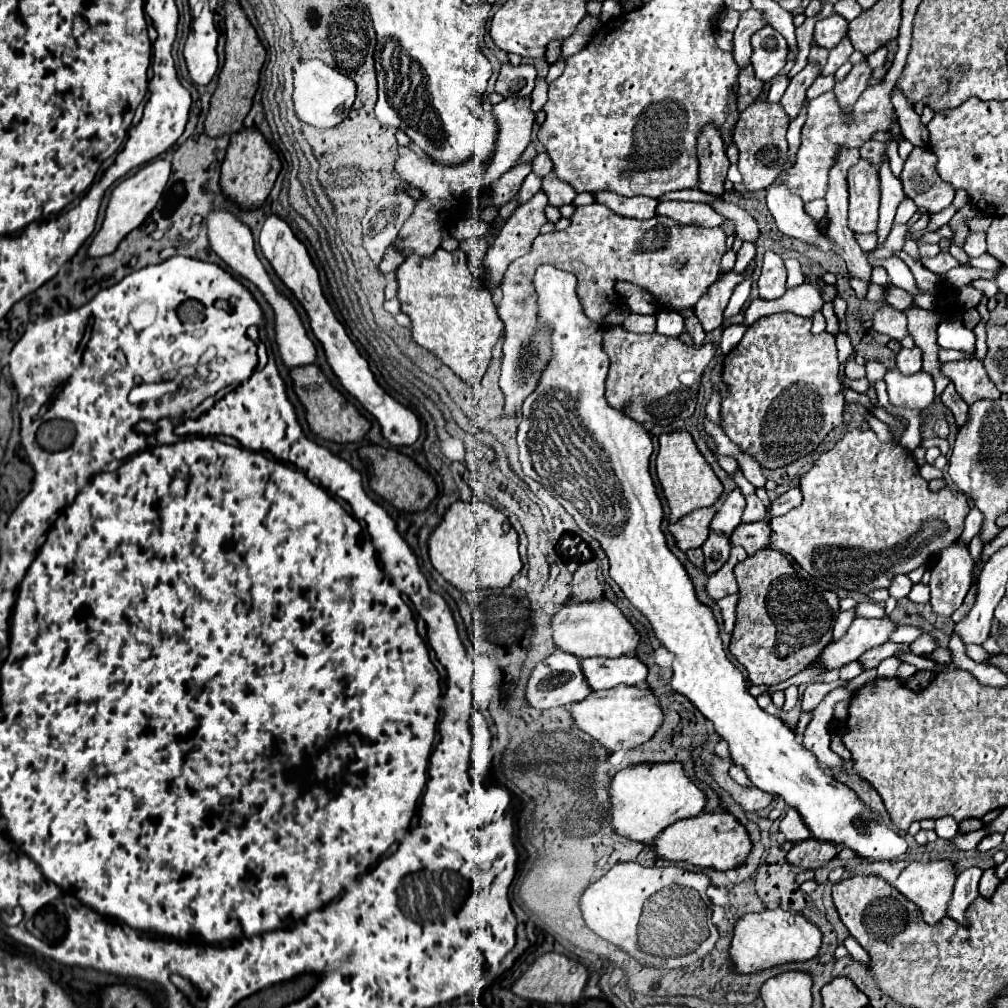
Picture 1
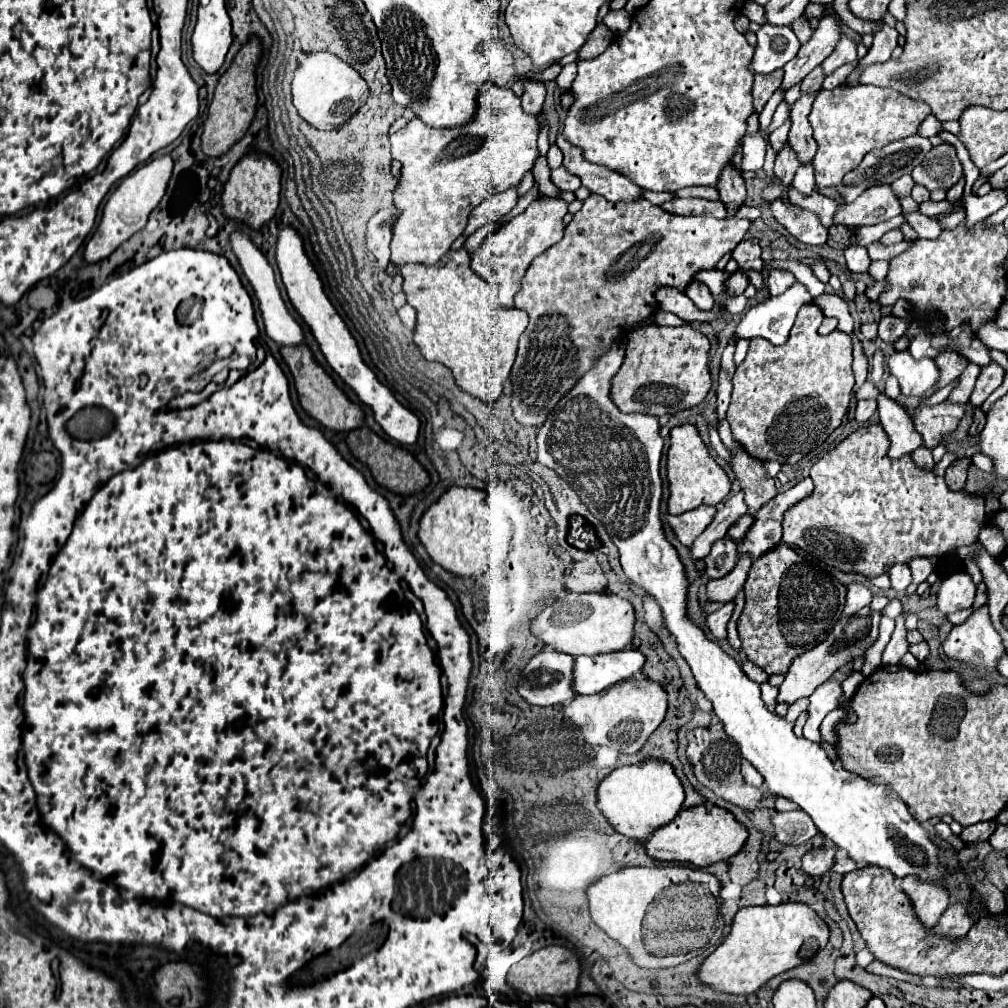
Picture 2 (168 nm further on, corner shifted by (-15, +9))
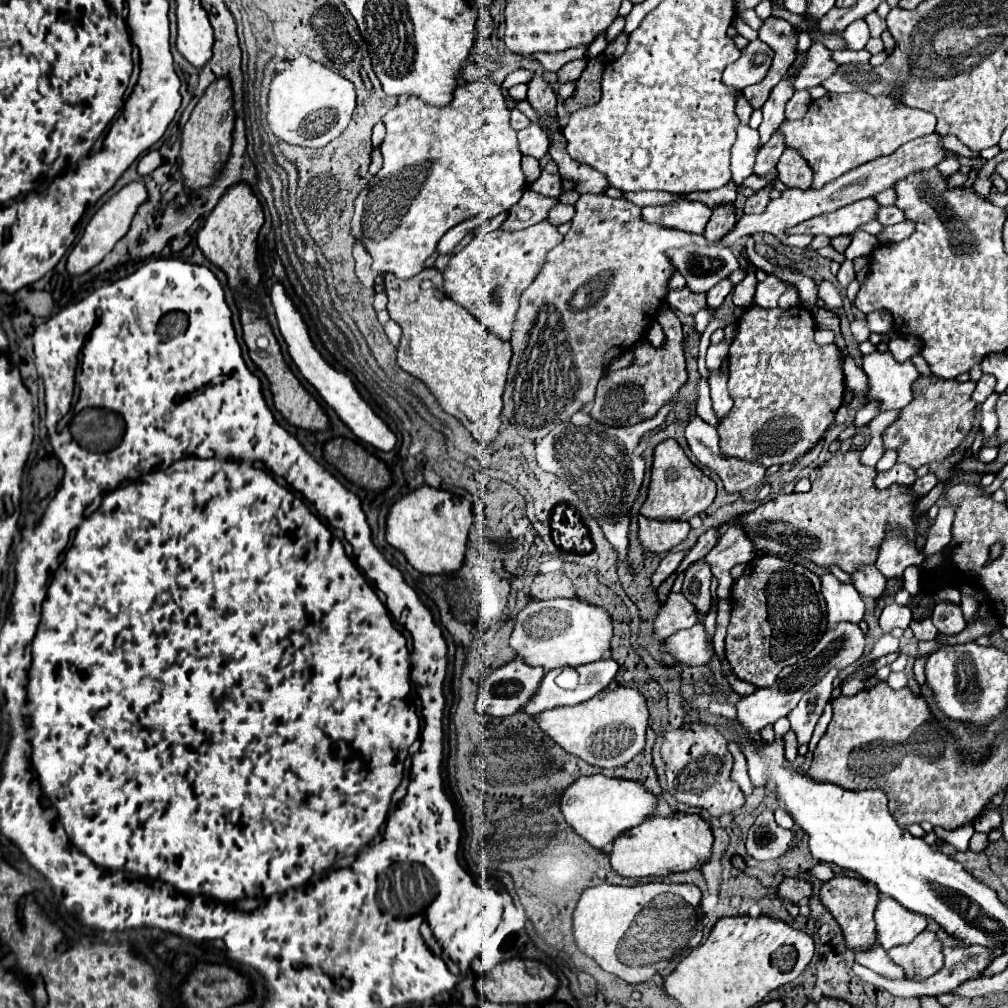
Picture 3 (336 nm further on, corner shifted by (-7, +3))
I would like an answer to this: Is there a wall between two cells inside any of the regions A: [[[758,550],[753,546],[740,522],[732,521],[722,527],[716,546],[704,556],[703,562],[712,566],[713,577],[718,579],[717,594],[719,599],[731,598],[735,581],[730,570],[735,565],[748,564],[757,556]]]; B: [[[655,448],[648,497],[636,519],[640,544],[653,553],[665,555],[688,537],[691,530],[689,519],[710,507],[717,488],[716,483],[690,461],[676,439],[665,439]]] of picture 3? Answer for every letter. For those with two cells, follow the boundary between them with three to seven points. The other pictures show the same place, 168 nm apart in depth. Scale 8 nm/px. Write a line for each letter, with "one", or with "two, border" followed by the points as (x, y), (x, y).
A: one
B: two, border (640, 514), (652, 519), (675, 519), (687, 522)

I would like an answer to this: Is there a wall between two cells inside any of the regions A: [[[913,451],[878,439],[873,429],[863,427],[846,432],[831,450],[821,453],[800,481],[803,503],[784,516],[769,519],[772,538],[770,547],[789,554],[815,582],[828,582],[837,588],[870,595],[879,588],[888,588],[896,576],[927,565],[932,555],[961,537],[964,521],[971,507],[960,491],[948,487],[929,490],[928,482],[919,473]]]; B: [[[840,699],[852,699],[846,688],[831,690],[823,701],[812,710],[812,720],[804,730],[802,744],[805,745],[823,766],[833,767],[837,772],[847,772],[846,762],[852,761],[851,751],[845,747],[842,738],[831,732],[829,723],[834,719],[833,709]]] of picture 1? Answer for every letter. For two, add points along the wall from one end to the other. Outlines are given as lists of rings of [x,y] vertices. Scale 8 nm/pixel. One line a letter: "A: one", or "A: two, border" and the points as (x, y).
A: one
B: two, border (831, 732), (831, 748), (846, 760)

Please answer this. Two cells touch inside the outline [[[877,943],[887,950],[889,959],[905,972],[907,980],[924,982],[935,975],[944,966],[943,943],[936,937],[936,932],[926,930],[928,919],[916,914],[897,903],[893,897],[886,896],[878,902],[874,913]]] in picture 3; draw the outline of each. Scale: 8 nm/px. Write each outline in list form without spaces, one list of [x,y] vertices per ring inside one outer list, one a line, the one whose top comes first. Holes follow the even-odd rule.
[[[890,896],[878,902],[873,916],[877,943],[884,950],[910,943],[919,933],[926,930],[928,925],[925,915],[909,911]]]
[[[924,930],[910,943],[887,950],[889,959],[905,972],[907,980],[924,982],[944,966],[942,941],[936,932]]]

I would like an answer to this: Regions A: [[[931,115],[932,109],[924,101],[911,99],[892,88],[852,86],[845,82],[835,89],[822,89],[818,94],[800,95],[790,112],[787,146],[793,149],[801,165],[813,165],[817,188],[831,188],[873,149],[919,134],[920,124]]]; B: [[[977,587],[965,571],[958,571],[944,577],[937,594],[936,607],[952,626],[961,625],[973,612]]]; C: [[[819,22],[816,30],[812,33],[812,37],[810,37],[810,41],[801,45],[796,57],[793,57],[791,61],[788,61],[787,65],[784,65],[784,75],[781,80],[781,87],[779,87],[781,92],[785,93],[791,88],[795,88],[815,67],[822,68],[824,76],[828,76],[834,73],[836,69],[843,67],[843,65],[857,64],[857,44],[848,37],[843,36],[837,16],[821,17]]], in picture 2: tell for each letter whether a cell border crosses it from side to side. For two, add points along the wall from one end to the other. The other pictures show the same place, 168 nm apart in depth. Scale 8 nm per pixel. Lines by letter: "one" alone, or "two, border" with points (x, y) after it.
A: two, border (815, 94), (807, 115), (816, 144), (812, 163)
B: two, border (971, 608), (955, 610), (944, 615)
C: two, border (843, 36), (831, 51), (819, 66)

